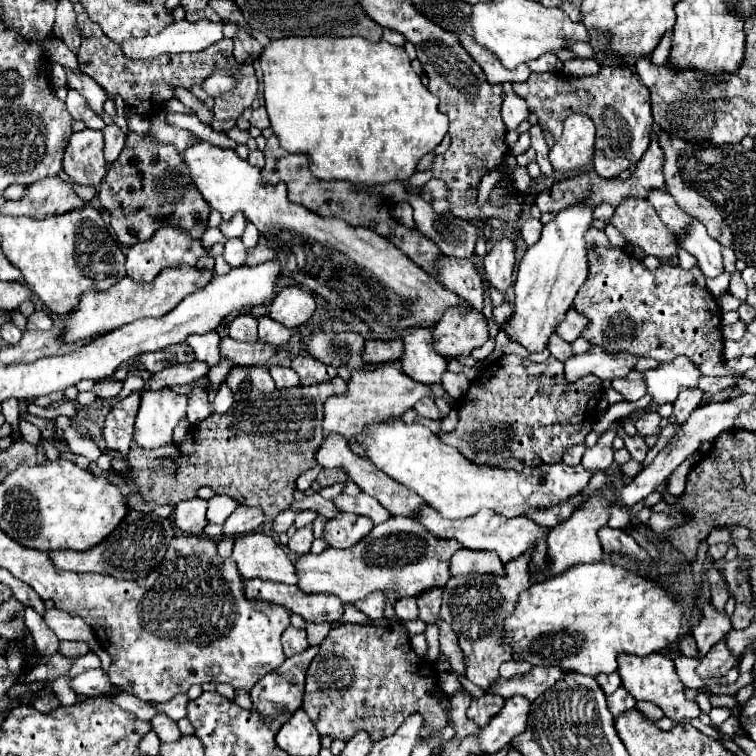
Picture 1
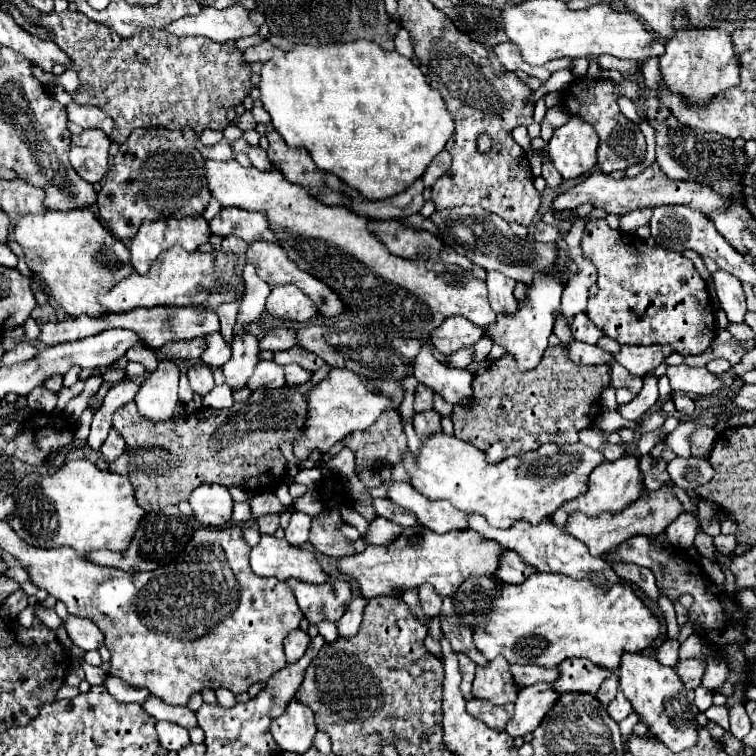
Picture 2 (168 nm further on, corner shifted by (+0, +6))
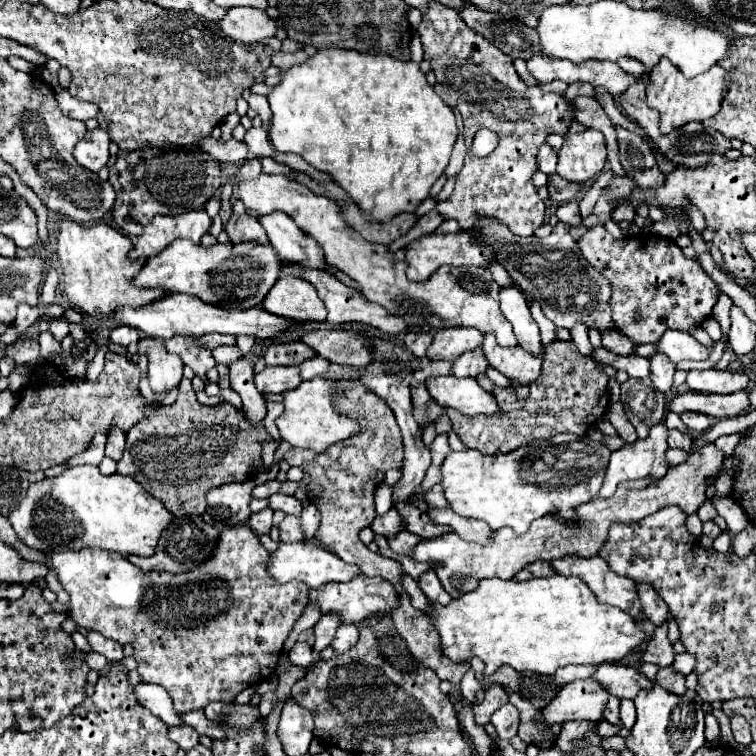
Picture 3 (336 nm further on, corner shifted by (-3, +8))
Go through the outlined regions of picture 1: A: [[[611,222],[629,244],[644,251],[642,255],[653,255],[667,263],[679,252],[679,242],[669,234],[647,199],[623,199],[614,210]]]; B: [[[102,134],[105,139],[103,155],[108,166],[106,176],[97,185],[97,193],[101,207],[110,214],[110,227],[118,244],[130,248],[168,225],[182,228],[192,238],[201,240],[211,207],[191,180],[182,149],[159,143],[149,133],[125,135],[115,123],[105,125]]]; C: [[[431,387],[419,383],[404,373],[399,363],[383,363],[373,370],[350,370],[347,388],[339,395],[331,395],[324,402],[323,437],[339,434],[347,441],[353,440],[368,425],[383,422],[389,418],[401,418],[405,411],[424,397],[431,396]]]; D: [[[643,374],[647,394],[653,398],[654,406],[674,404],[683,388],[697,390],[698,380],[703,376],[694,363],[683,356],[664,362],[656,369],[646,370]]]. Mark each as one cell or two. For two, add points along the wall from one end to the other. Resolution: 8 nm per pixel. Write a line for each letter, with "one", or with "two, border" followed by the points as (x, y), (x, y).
A: one
B: two, border (126, 135), (121, 151), (108, 165)
C: one
D: one

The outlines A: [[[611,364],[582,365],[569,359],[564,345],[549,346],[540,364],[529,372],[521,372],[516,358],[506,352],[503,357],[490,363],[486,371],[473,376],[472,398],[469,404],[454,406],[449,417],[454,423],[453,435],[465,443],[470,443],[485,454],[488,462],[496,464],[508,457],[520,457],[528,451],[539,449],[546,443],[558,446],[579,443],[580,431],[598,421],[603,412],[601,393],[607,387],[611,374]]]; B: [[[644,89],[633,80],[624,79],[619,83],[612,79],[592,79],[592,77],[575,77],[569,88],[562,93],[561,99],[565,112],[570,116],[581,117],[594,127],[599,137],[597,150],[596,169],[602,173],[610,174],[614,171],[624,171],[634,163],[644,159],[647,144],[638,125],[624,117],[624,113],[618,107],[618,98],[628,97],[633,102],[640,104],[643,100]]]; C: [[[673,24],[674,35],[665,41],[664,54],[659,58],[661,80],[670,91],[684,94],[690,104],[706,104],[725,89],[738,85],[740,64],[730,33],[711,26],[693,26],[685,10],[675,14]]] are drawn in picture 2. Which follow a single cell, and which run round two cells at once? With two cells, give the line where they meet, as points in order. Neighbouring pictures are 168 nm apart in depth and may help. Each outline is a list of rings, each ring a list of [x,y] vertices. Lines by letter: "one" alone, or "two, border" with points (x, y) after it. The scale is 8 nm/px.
A: one
B: one
C: one

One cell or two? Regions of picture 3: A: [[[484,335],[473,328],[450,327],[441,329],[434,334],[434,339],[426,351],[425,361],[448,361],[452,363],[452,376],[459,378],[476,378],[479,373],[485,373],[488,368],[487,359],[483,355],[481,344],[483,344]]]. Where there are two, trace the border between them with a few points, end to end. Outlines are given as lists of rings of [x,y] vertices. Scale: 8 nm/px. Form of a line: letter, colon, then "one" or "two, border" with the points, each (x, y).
A: two, border (480, 348), (463, 352), (452, 364)

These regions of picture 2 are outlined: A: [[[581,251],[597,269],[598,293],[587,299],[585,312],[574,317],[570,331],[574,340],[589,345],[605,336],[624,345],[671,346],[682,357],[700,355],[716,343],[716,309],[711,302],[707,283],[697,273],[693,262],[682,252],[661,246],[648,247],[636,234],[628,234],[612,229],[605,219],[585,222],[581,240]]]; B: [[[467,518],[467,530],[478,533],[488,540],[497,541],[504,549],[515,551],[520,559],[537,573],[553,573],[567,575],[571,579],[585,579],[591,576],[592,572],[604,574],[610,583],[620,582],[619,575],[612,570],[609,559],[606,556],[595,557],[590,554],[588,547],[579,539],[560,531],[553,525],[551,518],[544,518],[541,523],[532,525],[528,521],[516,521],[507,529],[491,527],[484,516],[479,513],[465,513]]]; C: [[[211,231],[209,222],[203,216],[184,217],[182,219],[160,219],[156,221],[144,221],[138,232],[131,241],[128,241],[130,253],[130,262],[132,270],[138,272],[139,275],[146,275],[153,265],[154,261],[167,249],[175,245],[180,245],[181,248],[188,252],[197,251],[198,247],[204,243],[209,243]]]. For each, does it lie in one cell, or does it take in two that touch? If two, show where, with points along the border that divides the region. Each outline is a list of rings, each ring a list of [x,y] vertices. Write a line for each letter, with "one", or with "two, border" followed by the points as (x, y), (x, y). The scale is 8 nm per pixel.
A: two, border (585, 312), (587, 318), (603, 335)
B: one
C: one

